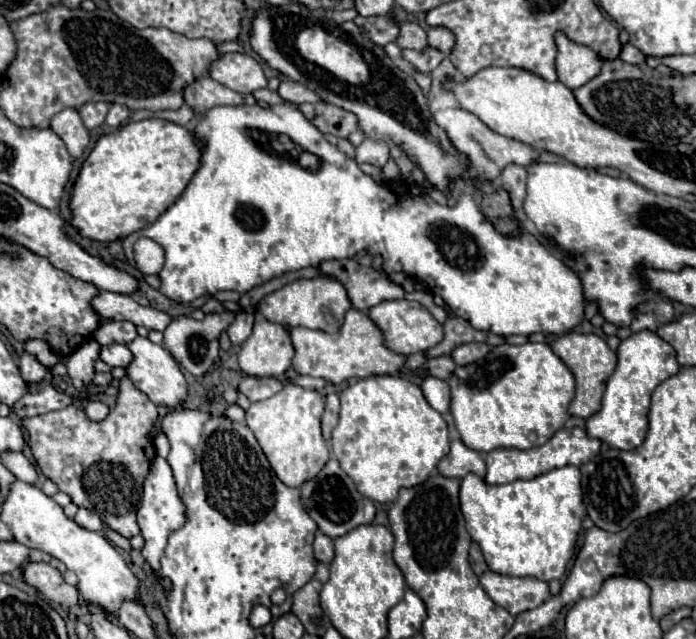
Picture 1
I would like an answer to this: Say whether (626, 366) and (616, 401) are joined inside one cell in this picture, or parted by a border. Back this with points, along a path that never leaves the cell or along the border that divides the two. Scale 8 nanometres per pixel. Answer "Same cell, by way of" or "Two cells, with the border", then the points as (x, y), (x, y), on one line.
Same cell, by way of (609, 395)

